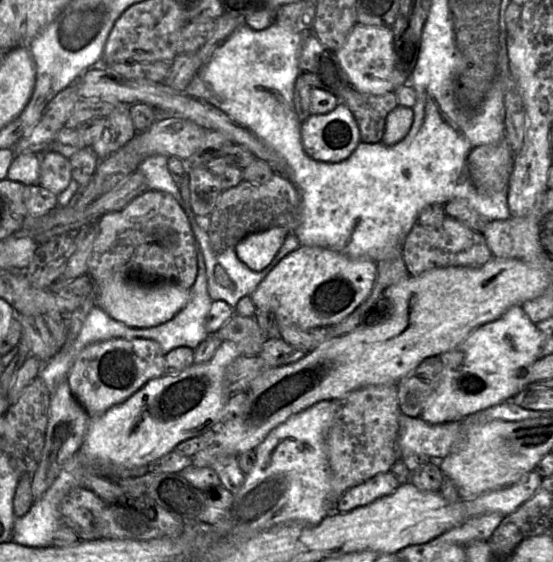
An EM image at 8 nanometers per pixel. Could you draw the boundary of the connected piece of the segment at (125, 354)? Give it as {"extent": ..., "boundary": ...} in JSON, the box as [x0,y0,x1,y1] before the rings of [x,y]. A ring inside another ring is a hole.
{"extent":[67,338,165,416],"boundary":[[[115,338],[86,346],[76,358],[67,381],[77,401],[90,416],[99,416],[127,400],[152,379],[165,375],[165,354],[160,345],[145,338]]]}

